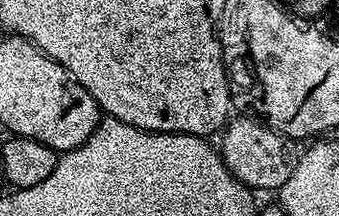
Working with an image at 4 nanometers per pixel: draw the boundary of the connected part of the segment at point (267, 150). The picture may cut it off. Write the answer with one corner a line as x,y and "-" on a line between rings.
258,118
235,119
224,126
221,132
223,144
218,144
217,150
226,165
227,170
237,182
248,189
278,192
289,181
295,168
295,159
287,146
287,136
279,134
272,127

